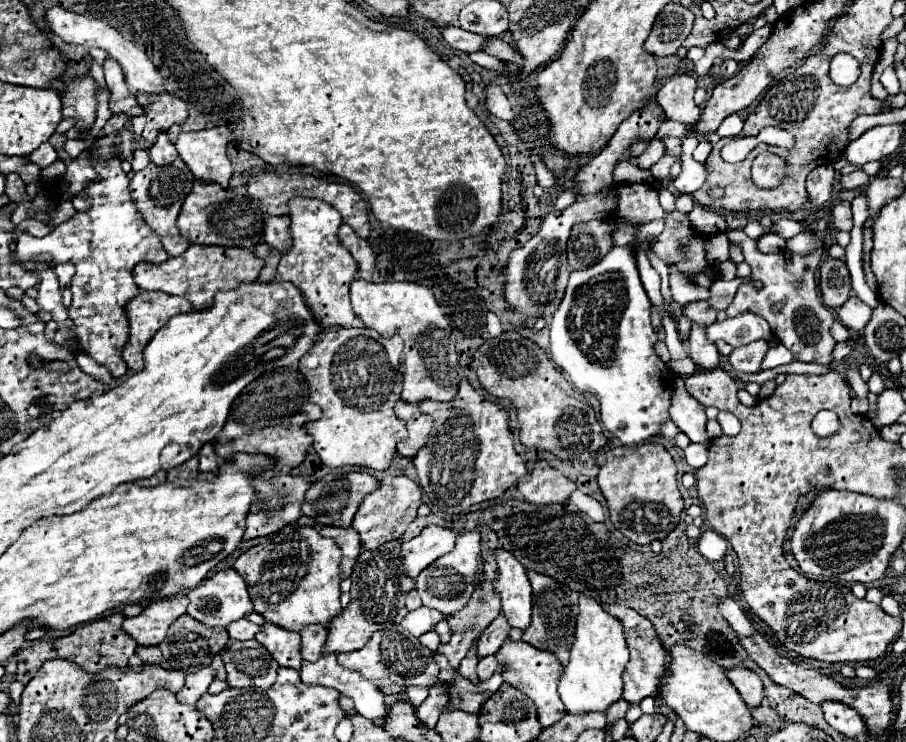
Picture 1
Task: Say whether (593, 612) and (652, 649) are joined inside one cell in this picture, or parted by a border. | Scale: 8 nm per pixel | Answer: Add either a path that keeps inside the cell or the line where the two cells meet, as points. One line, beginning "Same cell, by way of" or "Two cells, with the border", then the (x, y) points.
Two cells, with the border (604, 605), (604, 609), (608, 613), (617, 617), (624, 624), (626, 643), (630, 652), (628, 664), (623, 672), (623, 696)

